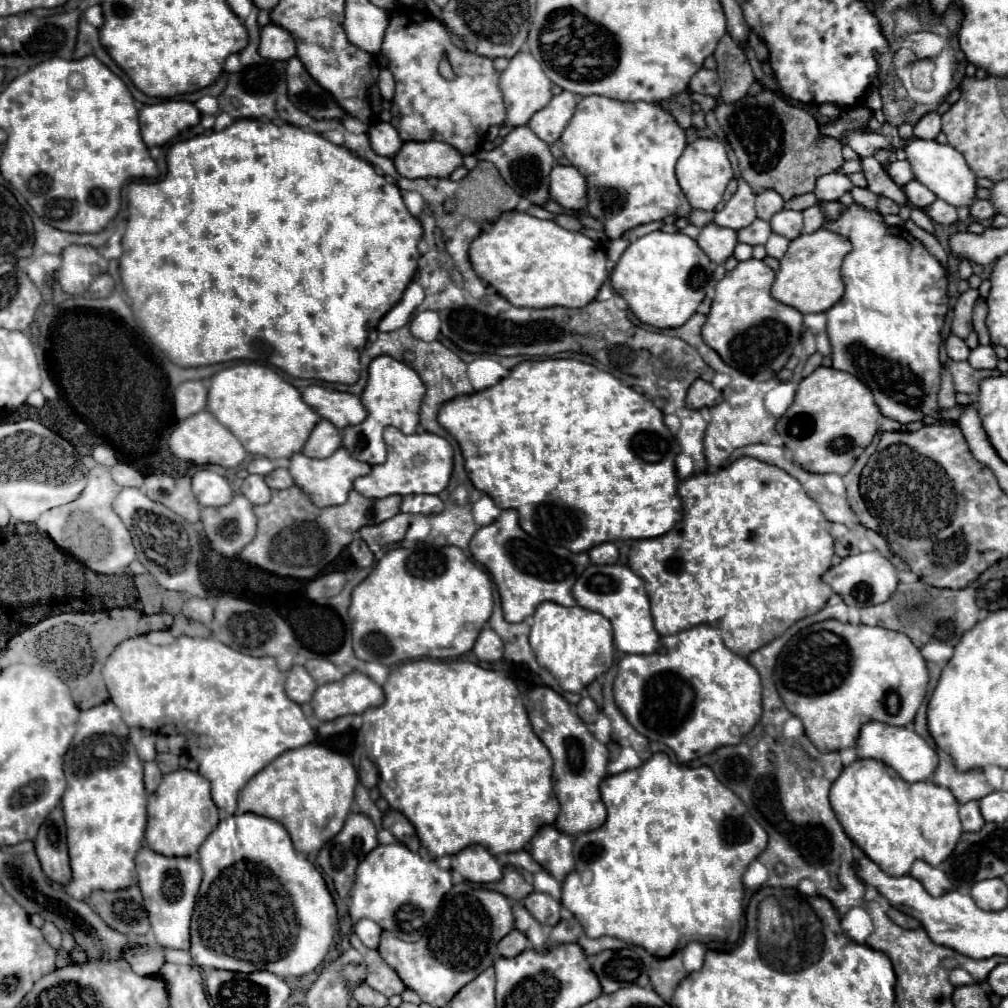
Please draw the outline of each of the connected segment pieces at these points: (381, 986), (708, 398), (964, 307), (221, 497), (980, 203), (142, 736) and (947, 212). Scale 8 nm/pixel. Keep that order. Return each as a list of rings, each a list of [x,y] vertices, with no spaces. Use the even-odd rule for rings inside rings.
[[[363,948],[363,958],[365,958],[365,964],[367,964],[367,984],[381,992],[383,996],[395,996],[395,994],[403,994],[405,992],[405,984],[399,980],[397,972],[393,968],[389,968],[377,950],[369,950],[369,948]]]
[[[695,380],[695,382],[691,384],[691,388],[687,390],[685,404],[687,404],[687,408],[699,410],[699,408],[705,408],[705,406],[715,406],[715,404],[719,404],[721,400],[723,400],[721,392],[715,390],[709,382],[705,382],[705,380]]]
[[[967,290],[959,296],[955,308],[953,308],[953,324],[951,324],[951,332],[959,338],[967,338],[973,330],[971,324],[971,312],[973,312],[973,304],[979,298],[977,290]]]
[[[199,470],[193,476],[193,492],[201,506],[223,506],[233,498],[229,482],[211,470]]]
[[[975,200],[971,206],[969,206],[969,212],[973,218],[991,218],[995,216],[995,210],[993,210],[993,204],[989,200]]]
[[[131,728],[129,730],[129,738],[137,750],[137,756],[143,760],[143,762],[149,762],[155,758],[157,750],[155,750],[155,732],[149,732],[149,730],[143,730],[143,728]]]
[[[935,200],[929,208],[923,210],[931,220],[939,222],[939,224],[953,224],[957,222],[957,212],[951,204],[947,204],[945,200]]]

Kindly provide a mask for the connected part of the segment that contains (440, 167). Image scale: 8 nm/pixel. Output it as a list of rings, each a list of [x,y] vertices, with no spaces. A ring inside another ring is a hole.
[[[405,142],[393,164],[405,178],[449,178],[463,164],[463,156],[443,142]]]

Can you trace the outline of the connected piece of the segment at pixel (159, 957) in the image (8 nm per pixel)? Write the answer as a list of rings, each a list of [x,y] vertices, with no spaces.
[[[137,946],[129,952],[125,952],[125,960],[133,966],[133,970],[139,976],[153,976],[165,964],[163,952],[149,948],[149,946]]]

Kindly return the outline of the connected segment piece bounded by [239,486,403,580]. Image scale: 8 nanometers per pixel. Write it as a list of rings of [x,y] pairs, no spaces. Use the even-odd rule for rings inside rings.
[[[291,486],[287,490],[273,490],[269,504],[253,508],[259,520],[257,536],[241,550],[239,558],[279,576],[311,580],[327,564],[331,564],[345,546],[351,544],[355,532],[361,526],[381,524],[383,520],[393,518],[399,512],[401,500],[401,496],[373,500],[351,490],[345,504],[317,508],[297,486]]]

